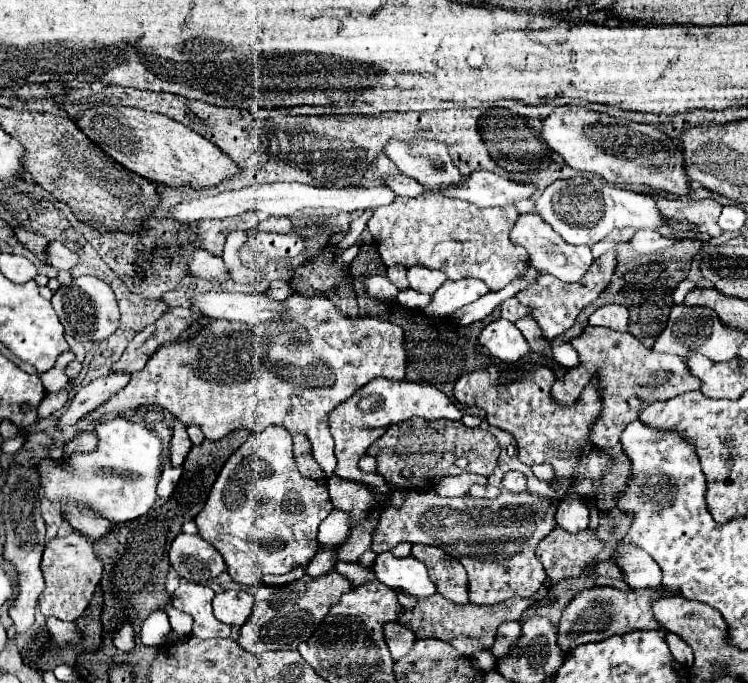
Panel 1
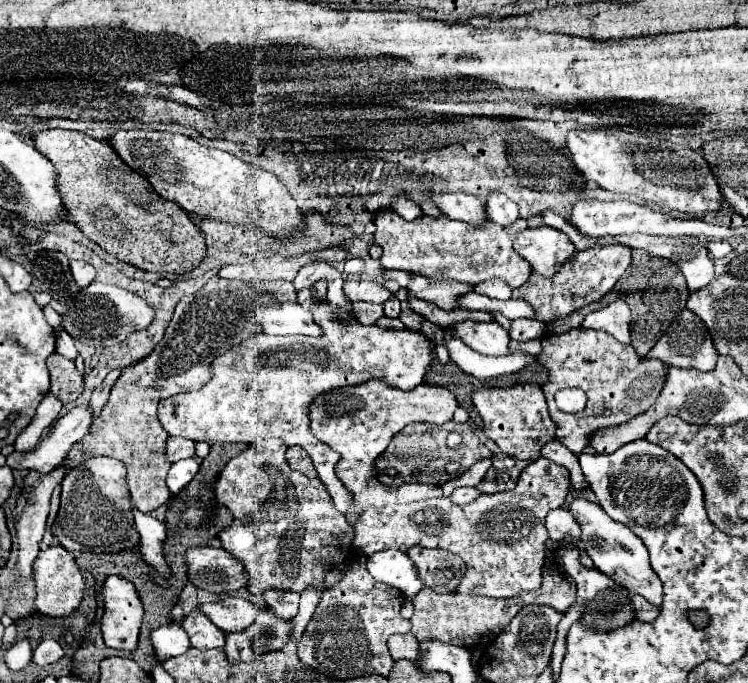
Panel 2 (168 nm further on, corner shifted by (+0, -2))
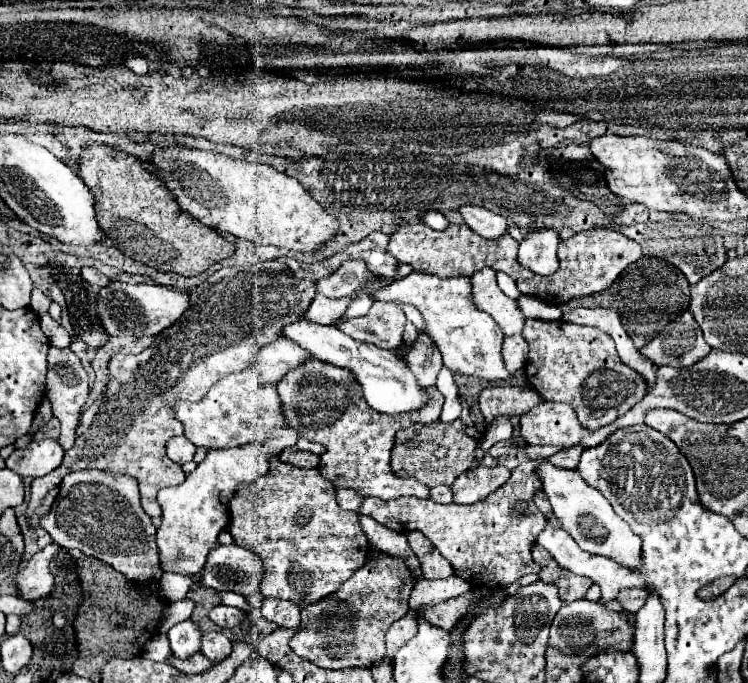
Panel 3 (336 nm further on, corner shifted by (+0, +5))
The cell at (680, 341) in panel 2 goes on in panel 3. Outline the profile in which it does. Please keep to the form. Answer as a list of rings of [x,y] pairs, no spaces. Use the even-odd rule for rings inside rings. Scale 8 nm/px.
[[[686,310],[640,352],[656,366],[686,368],[706,358],[710,350],[712,348],[706,344],[698,322]]]

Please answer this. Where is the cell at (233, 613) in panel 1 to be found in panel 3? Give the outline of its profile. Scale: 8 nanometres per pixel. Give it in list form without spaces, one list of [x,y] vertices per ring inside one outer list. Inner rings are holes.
[[[224,604],[212,608],[208,612],[208,616],[210,616],[212,622],[216,622],[222,628],[234,628],[234,626],[238,626],[238,624],[242,624],[246,620],[246,612],[244,610],[232,608],[232,606],[224,606]]]

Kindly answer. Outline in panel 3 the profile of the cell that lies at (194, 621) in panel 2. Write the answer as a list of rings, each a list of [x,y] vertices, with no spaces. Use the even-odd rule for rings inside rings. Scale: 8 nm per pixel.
[[[202,632],[202,654],[212,662],[220,662],[232,650],[232,642],[222,632]]]

